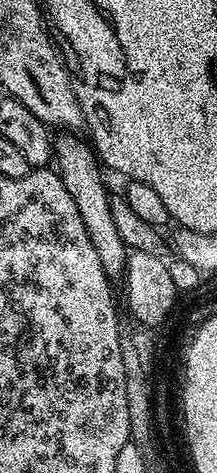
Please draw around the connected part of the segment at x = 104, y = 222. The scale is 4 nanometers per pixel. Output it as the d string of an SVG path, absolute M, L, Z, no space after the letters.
M62 134L54 140L53 163L59 178L64 182L68 194L72 194L72 202L76 202L76 210L80 210L80 218L84 218L84 226L88 230L88 238L92 238L92 246L96 246L96 255L100 258L100 266L110 278L121 277L126 270L128 249L124 238L120 238L120 230L116 230L116 222L112 218L110 198L111 189L106 189L102 181L103 165L100 163L93 147L85 139L77 140L77 135Z

